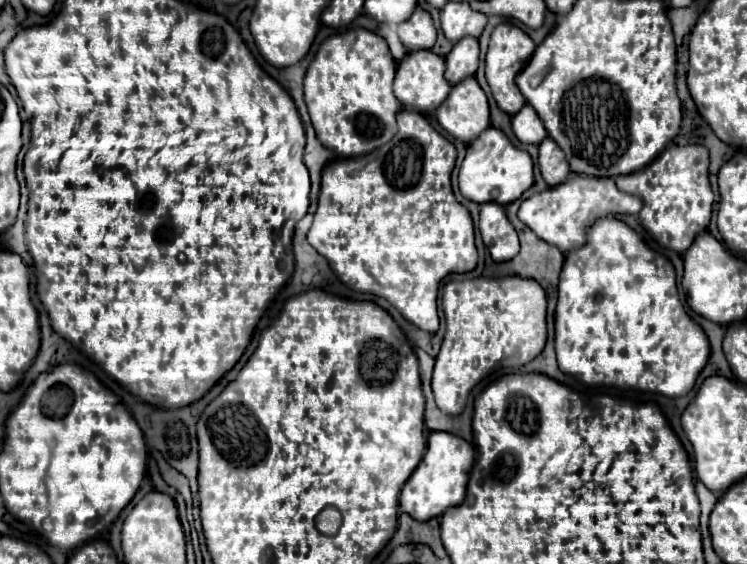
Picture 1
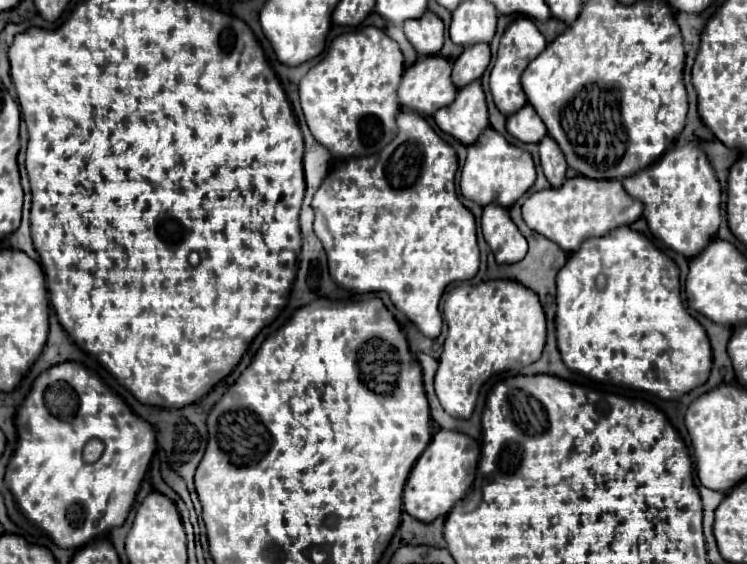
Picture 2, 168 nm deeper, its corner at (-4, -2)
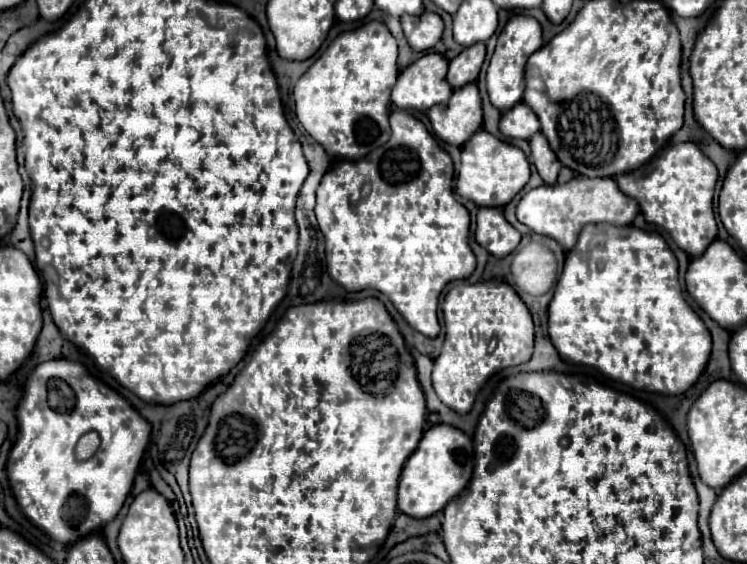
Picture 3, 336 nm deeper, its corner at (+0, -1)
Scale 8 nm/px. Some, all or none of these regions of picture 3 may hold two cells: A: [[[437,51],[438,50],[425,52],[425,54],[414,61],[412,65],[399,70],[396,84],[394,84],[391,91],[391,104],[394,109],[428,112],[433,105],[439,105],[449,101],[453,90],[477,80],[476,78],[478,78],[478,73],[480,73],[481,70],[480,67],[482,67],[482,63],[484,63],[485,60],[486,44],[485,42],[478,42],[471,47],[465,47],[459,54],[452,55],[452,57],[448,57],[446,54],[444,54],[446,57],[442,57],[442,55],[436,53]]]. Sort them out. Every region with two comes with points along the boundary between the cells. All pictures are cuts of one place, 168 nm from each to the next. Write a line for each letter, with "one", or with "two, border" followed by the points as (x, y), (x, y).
A: two, border (450, 57), (445, 78), (453, 89)

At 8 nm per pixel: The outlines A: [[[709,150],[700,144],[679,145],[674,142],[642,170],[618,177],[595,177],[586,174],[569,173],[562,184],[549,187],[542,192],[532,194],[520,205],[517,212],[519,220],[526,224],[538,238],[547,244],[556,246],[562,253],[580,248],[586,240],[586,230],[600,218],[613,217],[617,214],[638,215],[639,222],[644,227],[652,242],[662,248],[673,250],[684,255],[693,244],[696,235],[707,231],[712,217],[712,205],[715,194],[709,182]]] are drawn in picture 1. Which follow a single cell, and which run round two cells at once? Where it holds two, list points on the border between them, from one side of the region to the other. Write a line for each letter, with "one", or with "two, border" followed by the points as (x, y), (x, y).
A: two, border (615, 177), (614, 183), (620, 190), (632, 193), (641, 200), (642, 205), (638, 215)

